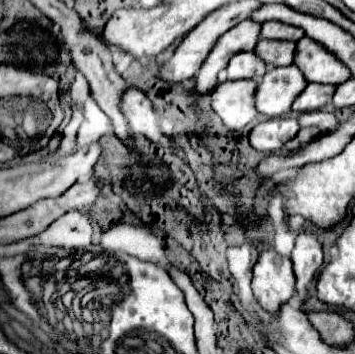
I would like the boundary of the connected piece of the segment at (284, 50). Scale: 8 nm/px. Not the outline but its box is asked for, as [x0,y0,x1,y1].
[254,40,296,66]

